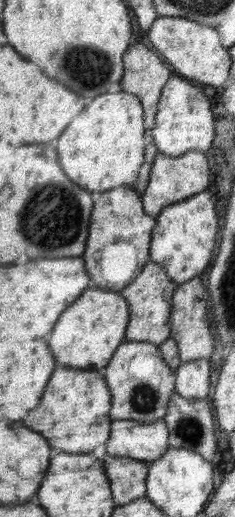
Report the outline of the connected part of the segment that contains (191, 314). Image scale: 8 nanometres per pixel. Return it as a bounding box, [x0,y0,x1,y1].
[169,276,213,362]

